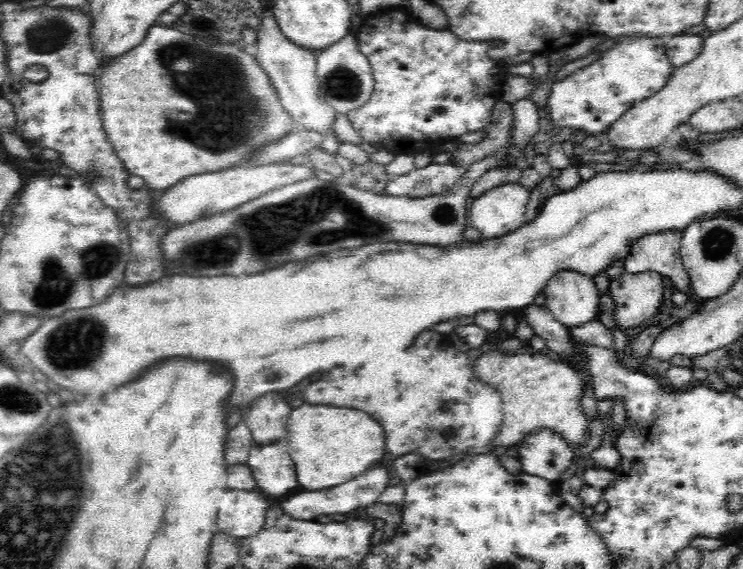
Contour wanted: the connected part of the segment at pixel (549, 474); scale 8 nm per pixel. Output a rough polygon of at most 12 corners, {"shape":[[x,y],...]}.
{"shape":[[550,429],[517,445],[524,474],[559,482],[574,460]]}

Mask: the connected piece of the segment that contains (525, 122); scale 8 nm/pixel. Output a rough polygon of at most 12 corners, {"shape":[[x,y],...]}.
{"shape":[[530,97],[512,104],[510,145],[530,148],[539,130],[538,105]]}

